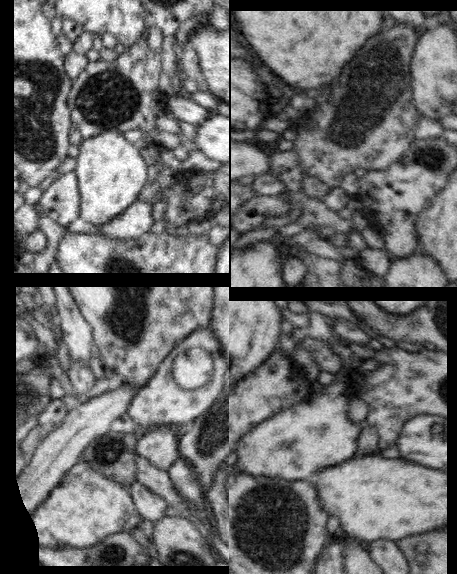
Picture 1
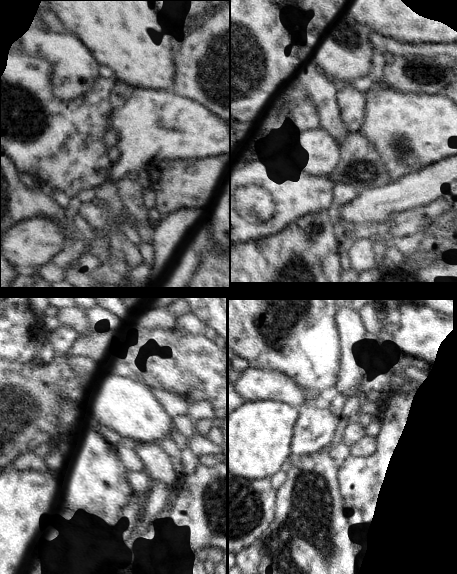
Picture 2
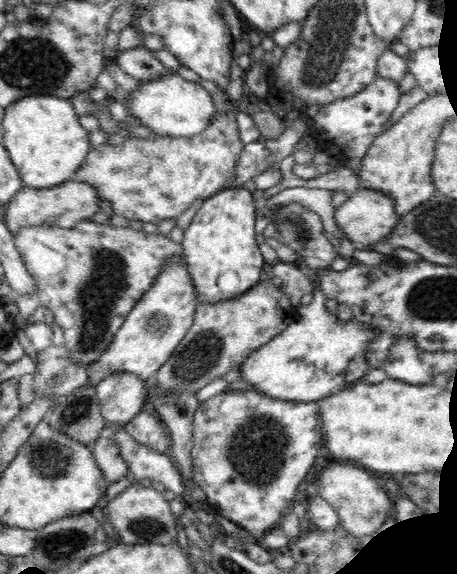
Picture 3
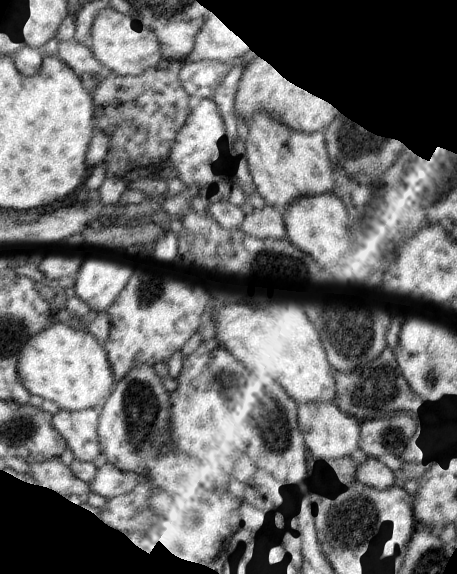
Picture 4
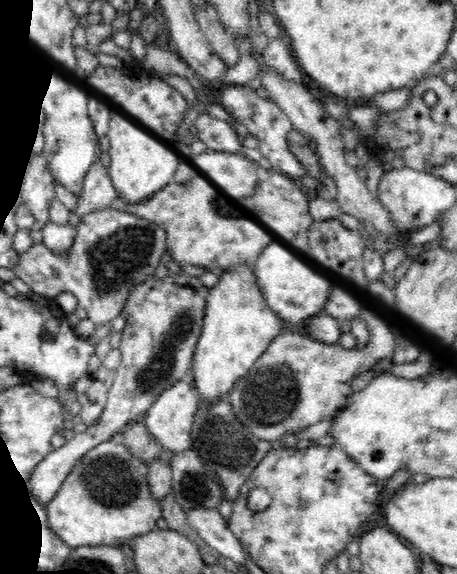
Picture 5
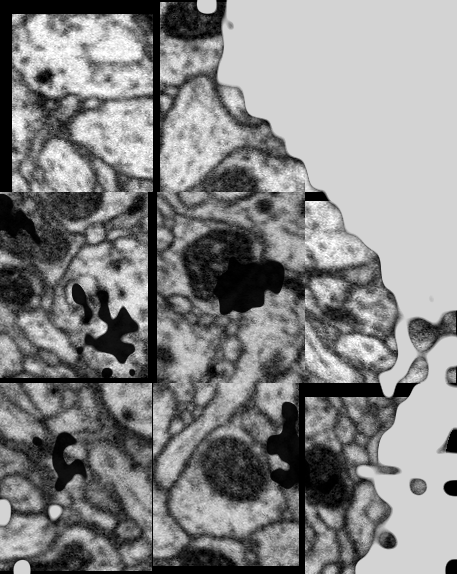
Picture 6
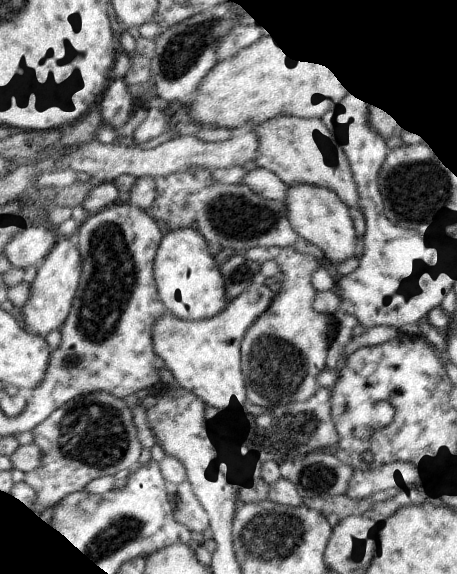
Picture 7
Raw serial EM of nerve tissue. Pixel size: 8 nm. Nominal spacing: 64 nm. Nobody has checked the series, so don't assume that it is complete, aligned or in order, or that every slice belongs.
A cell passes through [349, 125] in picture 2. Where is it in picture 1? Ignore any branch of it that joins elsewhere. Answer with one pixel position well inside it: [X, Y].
[150, 506]

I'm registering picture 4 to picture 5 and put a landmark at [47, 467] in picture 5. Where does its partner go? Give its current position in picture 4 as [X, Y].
[313, 572]

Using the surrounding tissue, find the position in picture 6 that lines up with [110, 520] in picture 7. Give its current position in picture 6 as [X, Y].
[162, 337]

